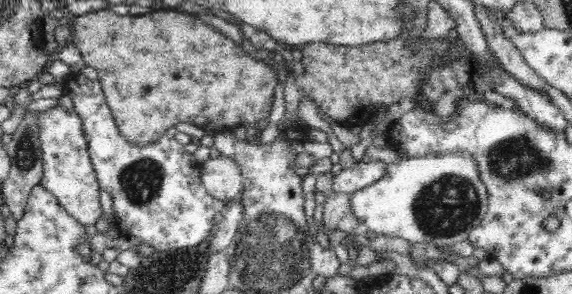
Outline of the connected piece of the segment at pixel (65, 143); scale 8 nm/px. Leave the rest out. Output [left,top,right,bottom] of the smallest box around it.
[37,105,103,227]

